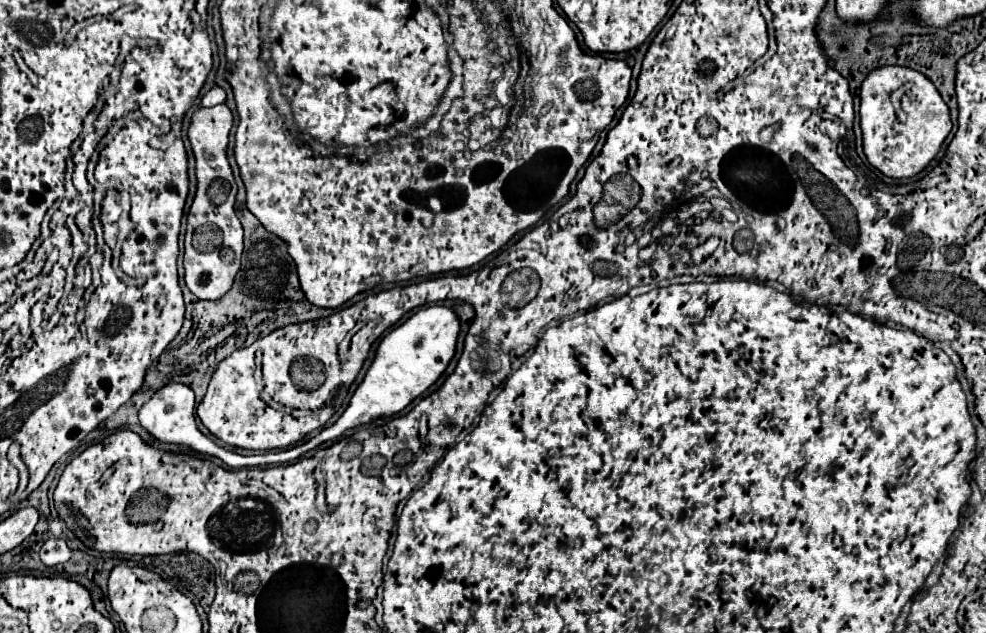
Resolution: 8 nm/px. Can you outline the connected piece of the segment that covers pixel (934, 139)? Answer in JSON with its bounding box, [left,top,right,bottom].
[859,65,951,179]

